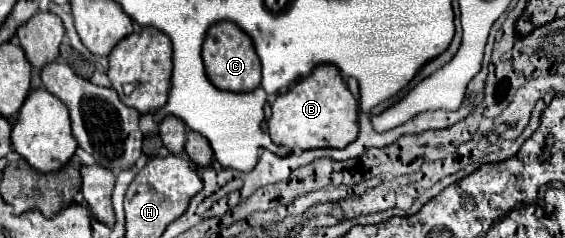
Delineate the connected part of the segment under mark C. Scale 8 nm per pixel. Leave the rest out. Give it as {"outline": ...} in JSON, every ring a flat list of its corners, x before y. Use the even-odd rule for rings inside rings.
{"outline":[[218,22,208,30,202,46,202,60,206,66,206,76,220,90,250,92,260,86,260,60,254,52,254,44,250,36,232,22]]}

